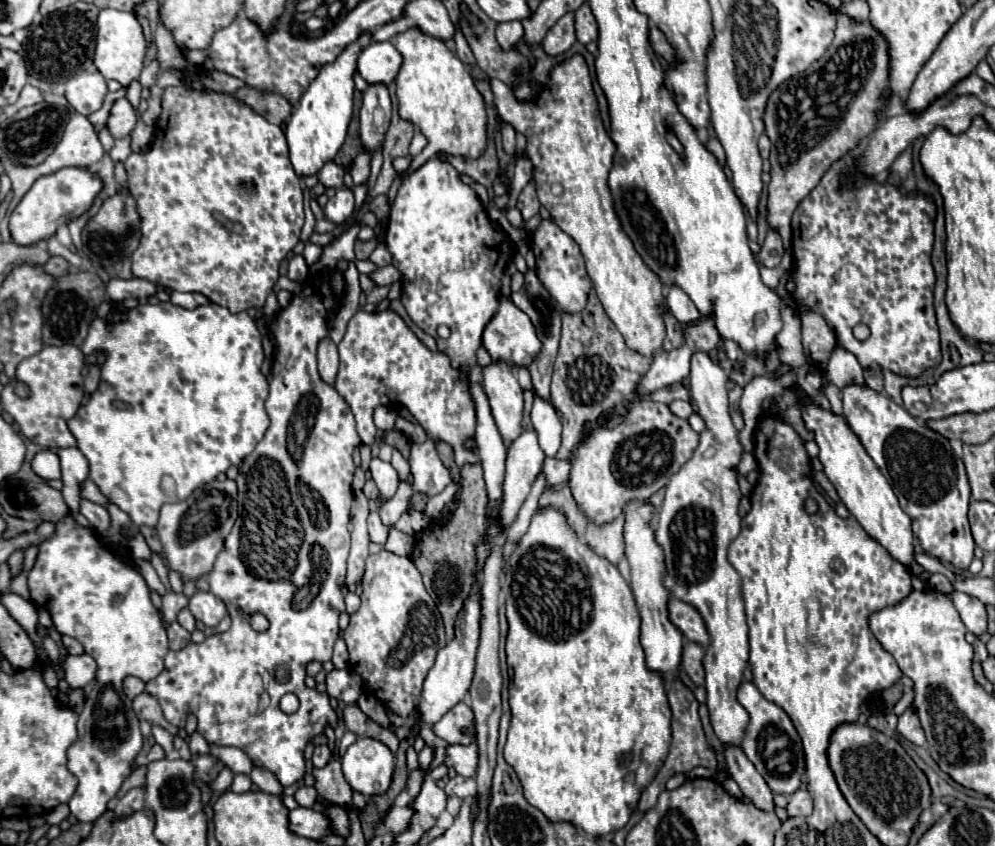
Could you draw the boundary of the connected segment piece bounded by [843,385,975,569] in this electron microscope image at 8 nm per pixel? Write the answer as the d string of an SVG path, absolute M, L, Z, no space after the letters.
M849 385L843 389L843 417L889 481L901 509L913 519L913 533L923 551L941 563L967 569L975 549L967 521L971 487L961 457L953 449L949 457L949 441L929 429L925 421L911 417L903 407L867 385Z

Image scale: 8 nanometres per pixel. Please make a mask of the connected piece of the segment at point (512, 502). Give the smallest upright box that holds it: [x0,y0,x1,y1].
[499,431,545,527]

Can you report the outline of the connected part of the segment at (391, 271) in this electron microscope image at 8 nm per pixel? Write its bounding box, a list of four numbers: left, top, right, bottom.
[369,265,401,287]

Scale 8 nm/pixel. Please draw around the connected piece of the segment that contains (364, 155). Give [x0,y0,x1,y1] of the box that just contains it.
[351,149,371,183]

